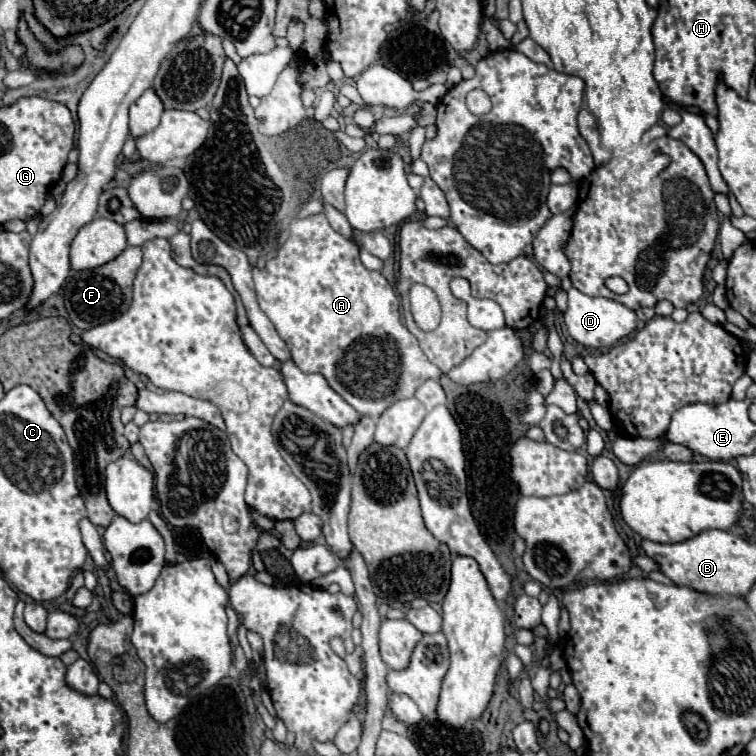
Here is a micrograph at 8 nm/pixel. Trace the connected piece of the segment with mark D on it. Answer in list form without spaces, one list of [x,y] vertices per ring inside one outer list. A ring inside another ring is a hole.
[[[569,289],[567,295],[569,295],[569,309],[563,315],[567,331],[577,343],[581,343],[585,347],[603,347],[603,345],[611,347],[611,345],[619,343],[621,339],[629,337],[637,329],[635,311],[627,309],[625,305],[621,305],[617,301],[611,301],[605,297],[589,297],[577,289]]]

